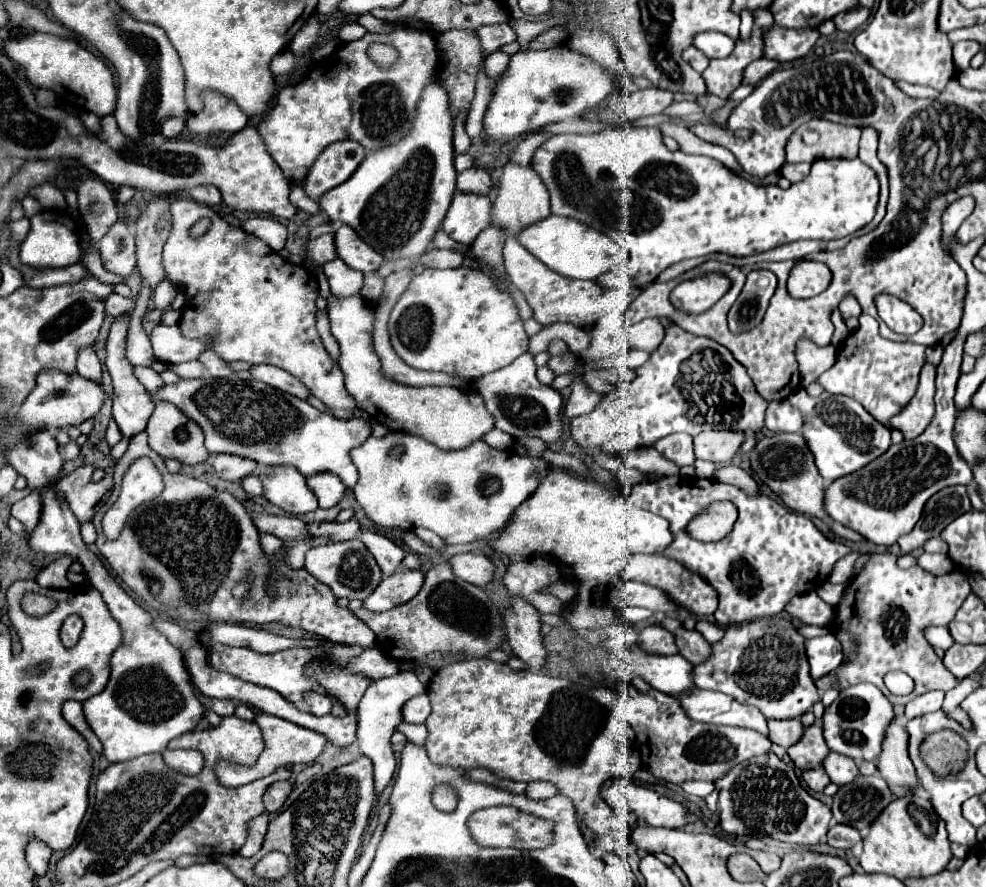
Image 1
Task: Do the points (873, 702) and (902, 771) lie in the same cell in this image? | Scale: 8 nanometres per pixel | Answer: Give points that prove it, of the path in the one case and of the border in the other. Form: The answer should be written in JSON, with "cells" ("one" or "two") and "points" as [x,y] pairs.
{"cells":"two","points":[[874,761],[880,755],[881,743],[883,742],[884,732],[885,729],[887,729],[887,725],[897,717]]}

